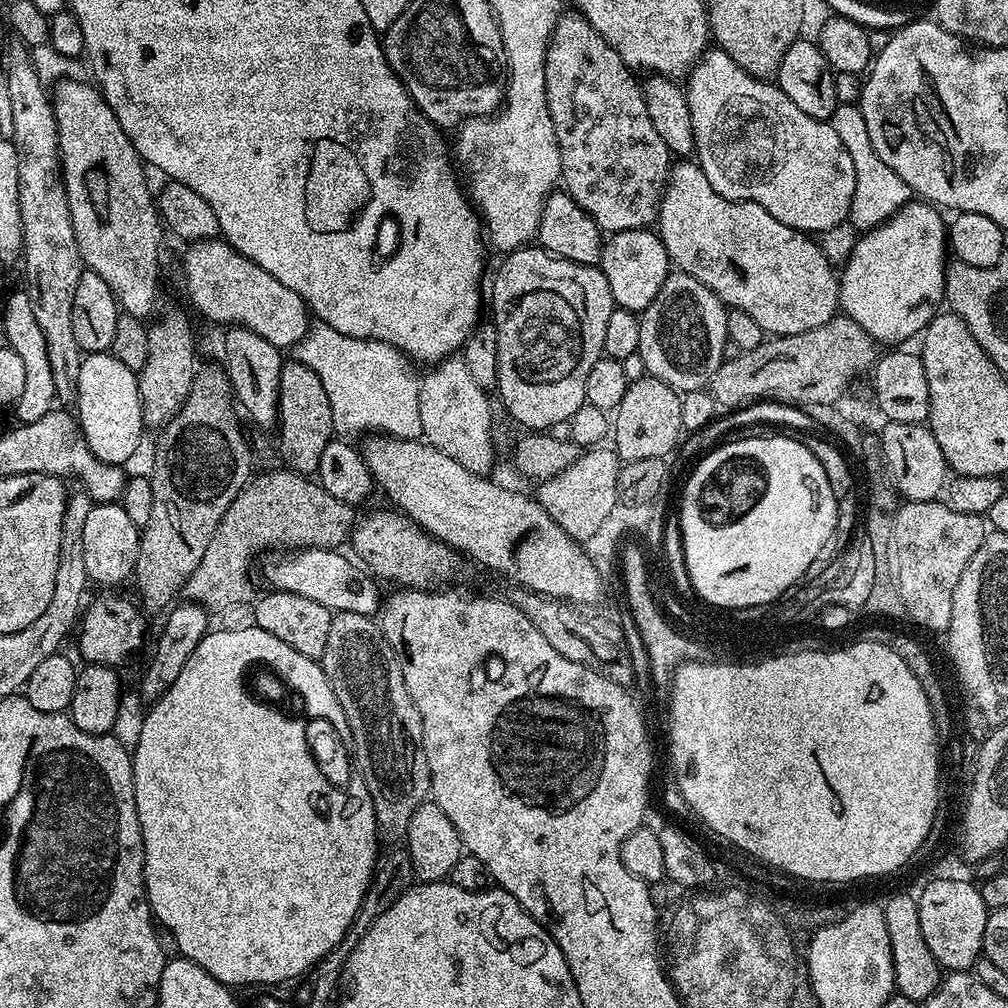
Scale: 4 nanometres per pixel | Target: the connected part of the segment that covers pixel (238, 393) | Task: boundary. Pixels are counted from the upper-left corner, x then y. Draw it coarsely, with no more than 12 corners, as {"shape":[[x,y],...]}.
{"shape":[[254,330],[225,332],[222,364],[245,417],[275,429],[281,349]]}

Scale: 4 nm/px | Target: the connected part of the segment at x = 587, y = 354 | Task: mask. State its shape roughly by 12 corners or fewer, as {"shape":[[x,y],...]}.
{"shape":[[525,246],[492,280],[496,386],[567,425],[604,355],[610,282]]}

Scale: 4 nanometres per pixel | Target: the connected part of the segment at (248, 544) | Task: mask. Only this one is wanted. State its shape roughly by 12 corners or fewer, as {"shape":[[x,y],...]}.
{"shape":[[291,470],[253,475],[230,502],[189,601],[252,596],[252,559],[341,547],[357,509]]}

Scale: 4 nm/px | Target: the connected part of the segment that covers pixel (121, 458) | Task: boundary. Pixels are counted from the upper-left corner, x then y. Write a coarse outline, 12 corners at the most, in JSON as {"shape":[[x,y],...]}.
{"shape":[[81,359],[74,412],[102,462],[127,465],[146,433],[137,373]]}

